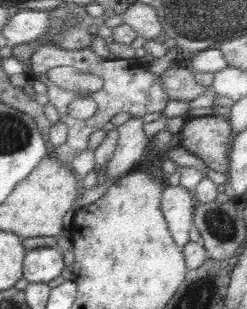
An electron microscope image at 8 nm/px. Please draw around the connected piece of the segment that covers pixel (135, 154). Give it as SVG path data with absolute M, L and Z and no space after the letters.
M130 117L116 130L118 132L117 146L112 153L112 158L101 171L100 180L110 180L110 178L125 175L140 160L144 148L148 148L151 143L142 131L141 117Z

